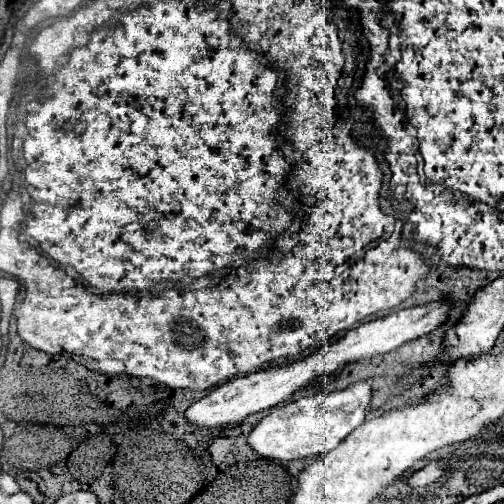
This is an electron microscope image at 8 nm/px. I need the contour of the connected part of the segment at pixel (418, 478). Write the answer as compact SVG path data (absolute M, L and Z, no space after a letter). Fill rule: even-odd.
M430 462L426 468L414 472L410 478L408 478L408 484L410 486L428 486L432 482L436 482L440 476L444 474L444 462Z

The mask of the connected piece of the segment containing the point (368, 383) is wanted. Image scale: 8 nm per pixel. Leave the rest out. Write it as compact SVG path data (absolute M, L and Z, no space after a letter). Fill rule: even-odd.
M360 380L344 390L304 396L296 402L272 408L268 416L264 416L250 432L248 444L260 456L272 458L276 462L328 454L332 448L344 442L358 426L364 424L372 392L372 380Z

